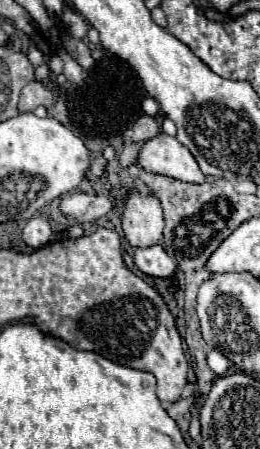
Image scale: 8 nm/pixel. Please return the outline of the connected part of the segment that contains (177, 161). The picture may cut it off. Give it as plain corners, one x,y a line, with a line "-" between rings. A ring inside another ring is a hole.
167,133
145,141
135,159
135,165
147,173
165,175
185,183
203,183
205,175
201,173
197,161
185,145

